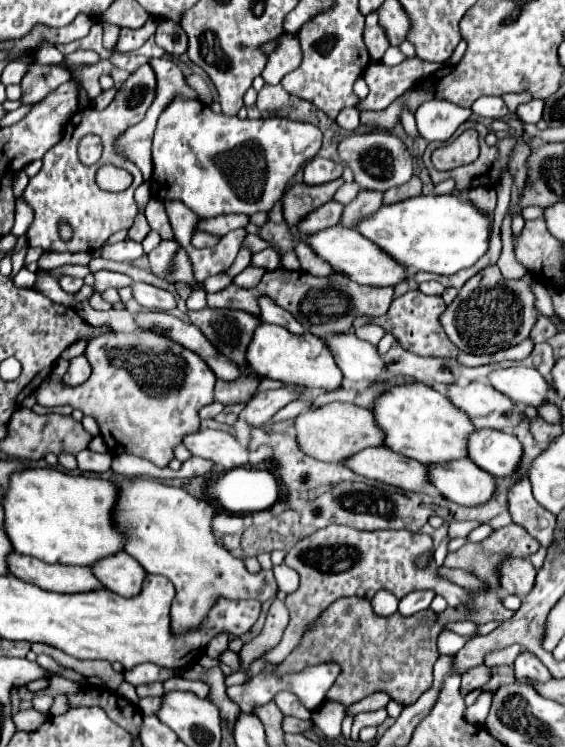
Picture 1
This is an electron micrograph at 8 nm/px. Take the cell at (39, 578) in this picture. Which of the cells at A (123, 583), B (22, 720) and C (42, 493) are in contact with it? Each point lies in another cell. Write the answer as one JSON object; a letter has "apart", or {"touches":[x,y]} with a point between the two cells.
{"A":{"touches":[95,576]},"B":"apart","C":{"touches":[47,562]}}

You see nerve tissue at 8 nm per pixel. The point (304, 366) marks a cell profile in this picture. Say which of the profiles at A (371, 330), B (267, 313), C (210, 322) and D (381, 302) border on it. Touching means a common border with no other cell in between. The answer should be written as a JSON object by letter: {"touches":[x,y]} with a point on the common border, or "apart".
{"A":"apart","B":{"touches":[283,327]},"C":{"touches":[250,341]},"D":{"touches":[314,335]}}

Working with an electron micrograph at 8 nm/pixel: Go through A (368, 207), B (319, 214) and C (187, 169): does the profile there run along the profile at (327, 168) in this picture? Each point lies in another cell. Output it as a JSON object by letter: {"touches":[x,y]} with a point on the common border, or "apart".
{"A":"apart","B":"apart","C":{"touches":[308,160]}}

